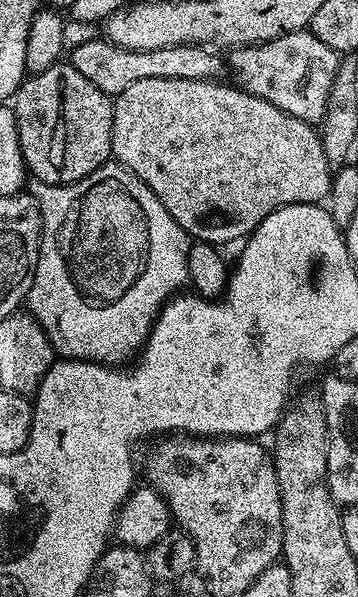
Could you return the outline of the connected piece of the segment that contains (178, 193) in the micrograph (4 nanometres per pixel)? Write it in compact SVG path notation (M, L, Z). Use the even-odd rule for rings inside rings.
M137 79L137 83L125 87L113 101L113 135L111 136L111 157L118 164L127 169L173 215L173 219L187 232L188 238L195 241L205 241L208 245L223 247L226 241L238 242L246 238L257 228L266 217L273 211L277 211L286 205L314 205L328 200L331 194L331 182L333 178L333 167L325 159L325 147L320 130L314 125L305 123L260 97L254 97L252 93L244 93L242 89L234 84L219 85L218 80L194 81L193 79Z

